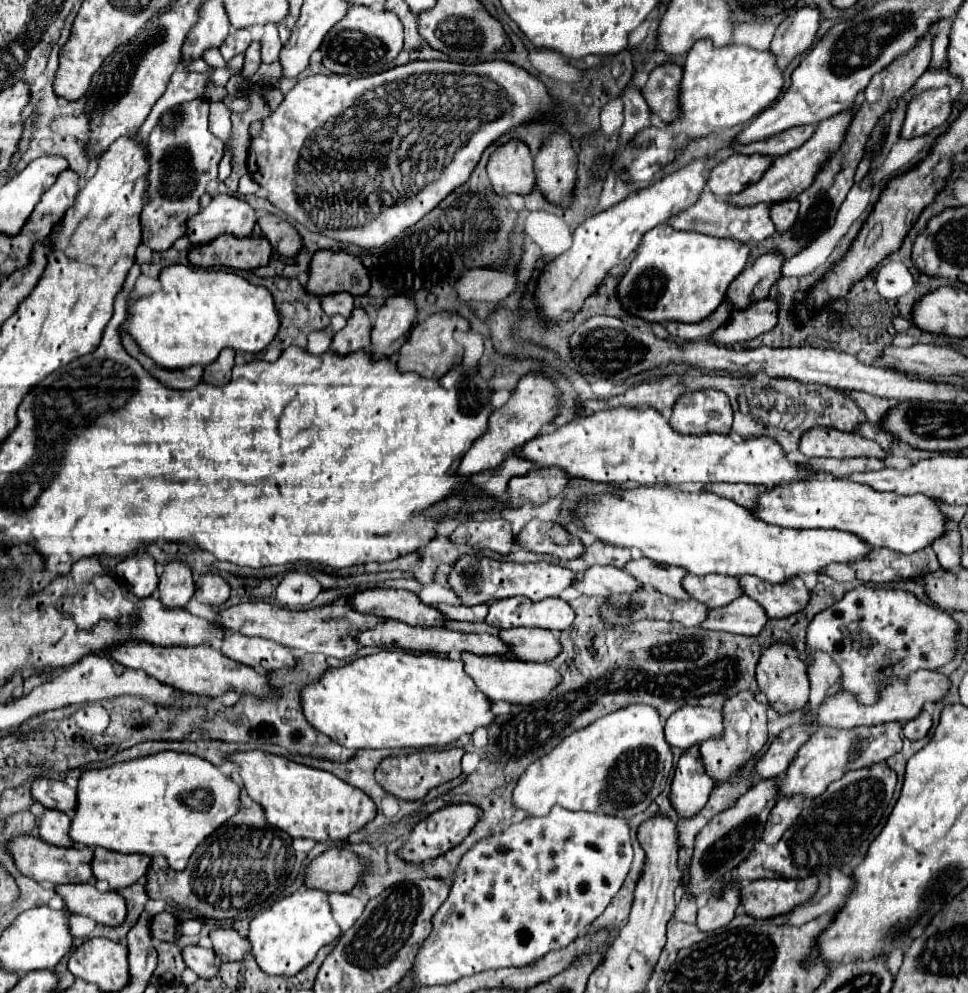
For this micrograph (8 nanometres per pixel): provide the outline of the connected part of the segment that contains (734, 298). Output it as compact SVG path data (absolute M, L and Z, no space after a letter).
M764 254L756 258L748 268L744 268L738 278L728 286L724 302L732 304L736 310L748 308L752 302L770 296L772 286L782 276L782 258L778 254Z

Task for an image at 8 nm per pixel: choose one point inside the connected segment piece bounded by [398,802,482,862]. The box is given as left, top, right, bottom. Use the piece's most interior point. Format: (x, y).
(440, 831)

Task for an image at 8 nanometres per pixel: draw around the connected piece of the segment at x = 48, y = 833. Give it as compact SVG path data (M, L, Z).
M46 810L40 822L40 838L54 846L74 846L74 840L70 838L70 822L72 818L68 814Z

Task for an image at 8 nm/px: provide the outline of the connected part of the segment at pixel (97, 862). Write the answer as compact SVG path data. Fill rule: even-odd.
M96 848L92 870L96 880L106 880L112 890L132 886L148 874L152 858L146 854L122 854L106 848Z

